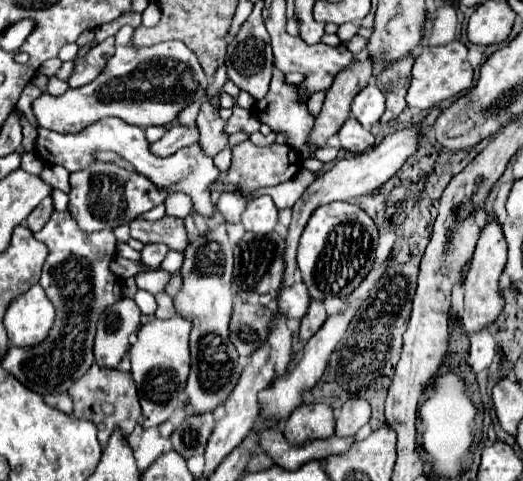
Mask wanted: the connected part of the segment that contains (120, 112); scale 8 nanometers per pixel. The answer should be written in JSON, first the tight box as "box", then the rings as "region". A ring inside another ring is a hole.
{"box":[33,26,209,134],"region":[[[123,26],[119,30],[119,38],[115,34],[115,40],[115,54],[91,84],[83,88],[69,88],[59,98],[41,94],[33,102],[33,112],[41,128],[49,128],[61,134],[75,134],[107,116],[117,116],[123,122],[139,128],[165,126],[167,122],[175,122],[185,106],[205,96],[209,80],[199,66],[195,52],[189,50],[183,42],[135,46],[131,26]]]}

